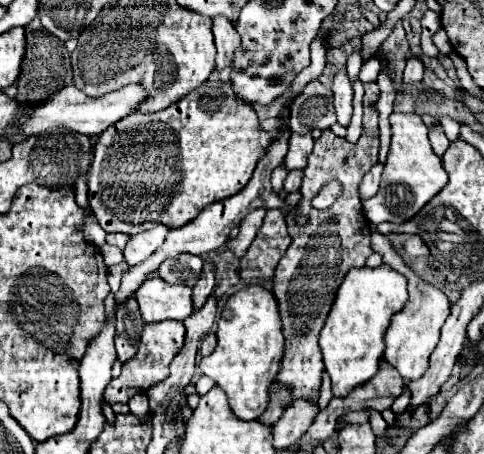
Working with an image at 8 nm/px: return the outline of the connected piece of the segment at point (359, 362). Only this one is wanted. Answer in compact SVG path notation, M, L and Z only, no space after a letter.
M381 264L379 268L365 266L349 270L319 336L325 372L331 378L335 398L349 396L351 390L369 382L377 374L383 356L383 334L391 316L397 314L405 302L407 278L393 268L387 268L387 264Z

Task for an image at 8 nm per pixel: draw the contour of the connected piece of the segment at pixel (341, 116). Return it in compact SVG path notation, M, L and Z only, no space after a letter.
M339 70L339 72L335 74L335 80L333 80L331 90L333 90L333 94L335 94L337 122L339 122L343 128L347 128L349 122L351 122L351 114L353 114L353 108L351 108L353 88L351 88L351 82L349 82L345 70Z

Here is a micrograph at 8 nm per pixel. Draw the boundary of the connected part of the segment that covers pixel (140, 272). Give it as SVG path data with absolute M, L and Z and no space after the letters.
M285 108L283 114L281 114L281 122L283 122L281 138L275 140L275 142L269 146L267 154L259 160L259 164L257 164L257 168L255 168L255 172L253 172L253 178L249 180L249 184L247 184L239 194L235 194L235 196L231 196L231 198L227 198L227 200L221 200L221 202L215 202L215 204L207 206L193 222L185 224L183 228L173 228L173 230L169 230L167 240L163 242L163 246L161 246L159 250L155 250L147 260L143 260L143 264L131 266L131 268L123 274L121 286L119 286L119 290L113 294L113 296L115 296L115 310L119 308L119 304L125 304L125 302L135 294L135 290L137 290L153 272L157 272L157 268L161 266L163 260L175 258L175 256L179 256L179 254L195 254L195 256L201 256L201 254L207 254L207 252L211 252L211 250L221 248L221 246L227 242L231 228L239 226L241 220L243 220L251 210L255 210L255 208L279 208L279 210L283 210L283 212L291 212L291 210L295 208L295 206L285 204L285 200L281 200L281 198L277 196L277 192L273 190L273 186L271 186L271 172L281 164L283 156L287 154L287 140L289 140L289 134L291 134L289 128L285 126L285 124L287 124L287 114L289 114L289 112L287 112L287 108Z

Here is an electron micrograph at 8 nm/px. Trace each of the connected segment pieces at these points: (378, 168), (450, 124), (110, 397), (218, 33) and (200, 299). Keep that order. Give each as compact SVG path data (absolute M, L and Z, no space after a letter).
M375 164L367 174L365 174L365 180L361 182L361 198L371 198L377 188L379 188L379 182L381 182L381 174L383 174L383 164Z
M441 116L439 124L441 124L445 136L449 138L449 142L455 142L459 138L459 124L455 120L451 120L449 116Z
M159 322L159 324L147 324L141 334L141 346L133 360L123 364L123 372L119 378L111 380L111 384L105 390L105 400L109 404L115 402L129 402L131 396L137 392L145 392L147 388L163 382L169 376L169 364L177 356L179 348L183 346L185 338L185 326L181 322Z
M213 16L213 36L217 48L217 70L231 66L235 50L241 46L241 38L233 28L231 20L223 20L223 16Z
M205 264L203 268L203 276L199 278L199 282L193 288L193 312L197 312L197 308L203 308L203 304L207 302L207 296L211 296L215 286L215 270L211 264Z

